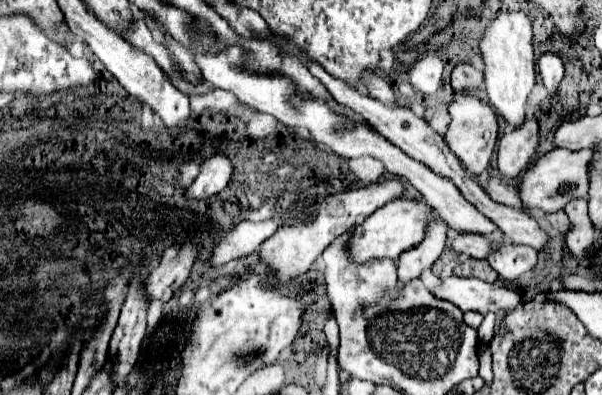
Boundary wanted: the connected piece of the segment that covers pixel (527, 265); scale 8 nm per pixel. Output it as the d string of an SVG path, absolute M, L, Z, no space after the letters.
M501 243L497 253L487 257L489 265L499 273L503 281L515 281L523 273L529 273L537 265L537 251L525 245Z

